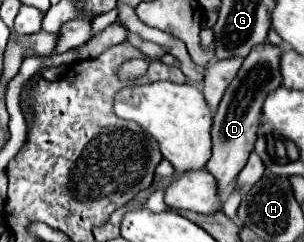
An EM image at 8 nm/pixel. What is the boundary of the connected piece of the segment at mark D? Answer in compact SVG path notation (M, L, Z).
M268 42L252 48L252 52L246 56L242 68L238 70L236 80L226 88L224 98L220 100L220 106L214 114L212 122L212 156L206 162L206 170L216 178L220 186L220 194L226 192L240 170L246 166L250 152L254 150L256 142L256 130L260 124L260 108L268 92L276 90L280 86L280 54L282 50L278 46L272 46Z

